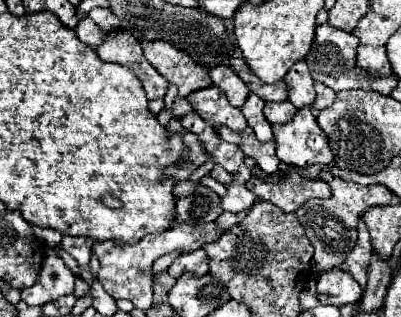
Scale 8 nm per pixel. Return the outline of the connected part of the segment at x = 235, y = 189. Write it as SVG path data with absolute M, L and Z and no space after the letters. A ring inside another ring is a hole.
M243 164L240 166L239 172L235 174L235 180L231 184L227 184L227 194L225 198L221 198L221 206L223 210L227 212L239 212L239 210L245 210L253 204L253 194L247 190L247 180L249 176L253 174L259 174L255 171L254 167L248 167Z

